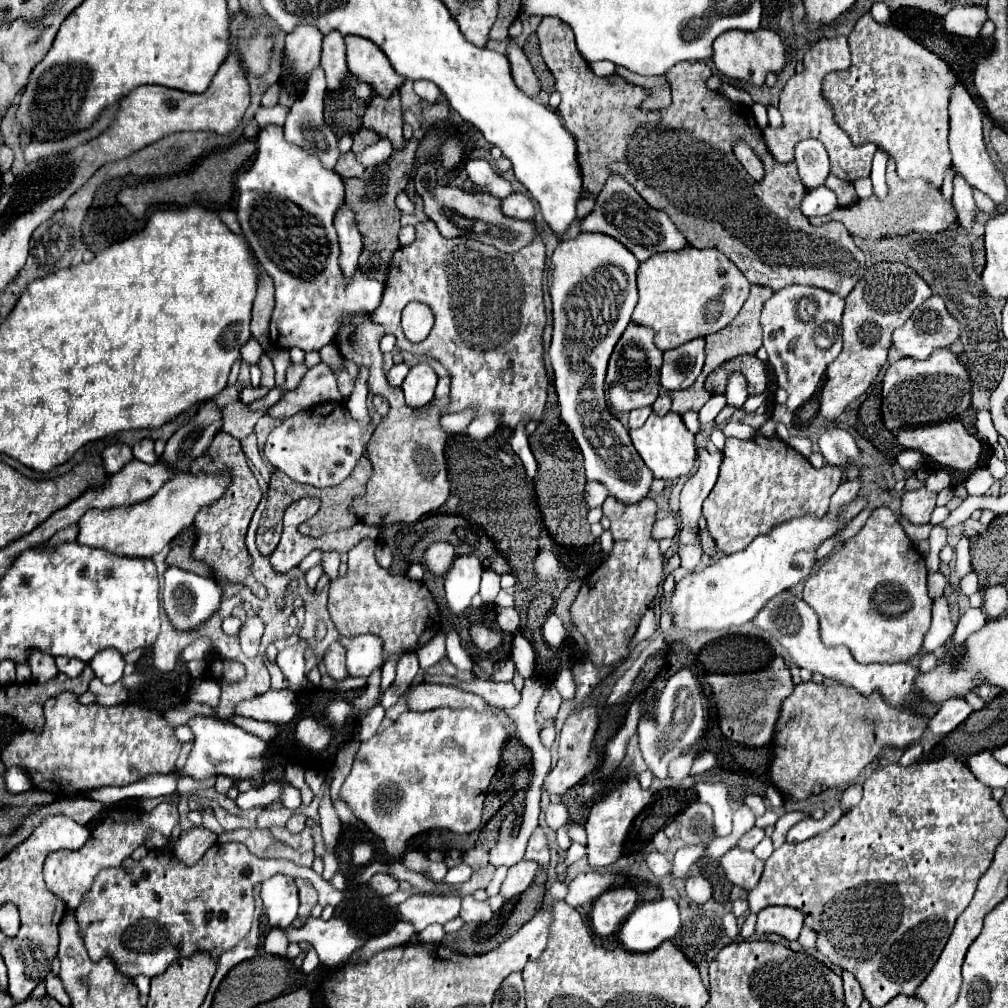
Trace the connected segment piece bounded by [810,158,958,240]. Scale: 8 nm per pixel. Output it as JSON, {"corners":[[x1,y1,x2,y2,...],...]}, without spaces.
{"corners":[[892,158,888,160,888,168,886,168,886,184,888,184,886,198,870,196,870,198,858,200,854,206,838,208,836,212,830,212,828,216,812,217,810,222,816,226,822,226,826,222,838,220,846,226,846,230,850,234,858,234,858,236,864,236,868,240,878,240,878,238,892,236,892,234,902,236,908,232,942,232,958,220,954,202,946,200,942,196,940,188,934,188,924,178,900,180,896,176,896,166,894,166]]}

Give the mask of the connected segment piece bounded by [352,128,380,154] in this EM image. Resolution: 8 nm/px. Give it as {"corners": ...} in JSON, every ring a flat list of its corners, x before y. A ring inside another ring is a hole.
{"corners":[[362,128,356,136,354,136,354,144,352,144,352,152,354,154,360,154,364,148,368,148,368,146,372,146,372,144,376,144,380,140,380,136,376,134,376,132,372,132,372,130,366,130,366,128]]}

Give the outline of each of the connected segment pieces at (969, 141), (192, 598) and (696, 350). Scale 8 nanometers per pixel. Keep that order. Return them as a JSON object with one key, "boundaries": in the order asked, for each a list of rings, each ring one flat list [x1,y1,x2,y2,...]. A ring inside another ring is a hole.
{"boundaries":[[[956,82,950,90,950,152,952,152,952,164,958,172,964,172,966,180,978,188,980,192,984,192,986,196,990,196,996,204,1004,202,1006,198,1006,184,1002,174,996,170,996,166,992,164,986,146,984,146,984,138,982,138,982,112,976,106,976,102,970,98,968,90]],[[176,566,166,568,162,604,164,604,164,612,170,620,170,624,176,630,188,632,188,630,200,628,206,620,212,618,212,614,216,614,220,610,220,602,222,602,222,586,214,578,204,578,204,576,192,574,188,570,182,570]],[[696,338,680,348,664,352,660,384,666,390,684,390,696,382,704,366,704,340]]]}

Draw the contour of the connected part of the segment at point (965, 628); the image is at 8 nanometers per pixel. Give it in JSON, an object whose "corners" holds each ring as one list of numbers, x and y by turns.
{"corners":[[970,608,961,617,957,624,957,628,953,635,953,644,951,647,958,643,963,643,968,634,978,631,986,620,984,619,984,613,980,608]]}

